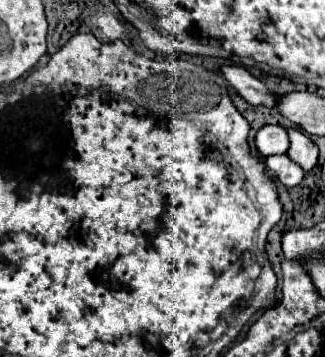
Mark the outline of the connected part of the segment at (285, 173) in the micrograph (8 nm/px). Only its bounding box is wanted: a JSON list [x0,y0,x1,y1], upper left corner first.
[263,155,305,187]

